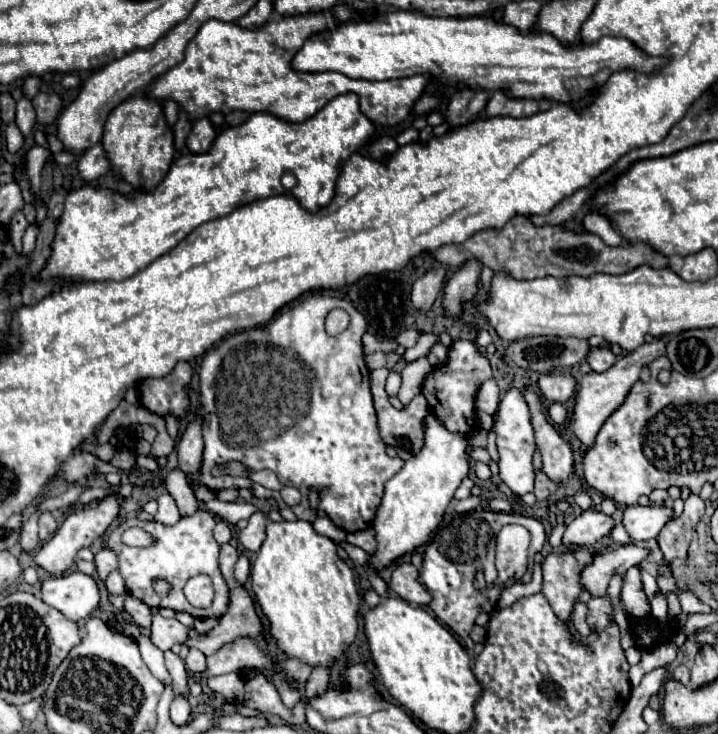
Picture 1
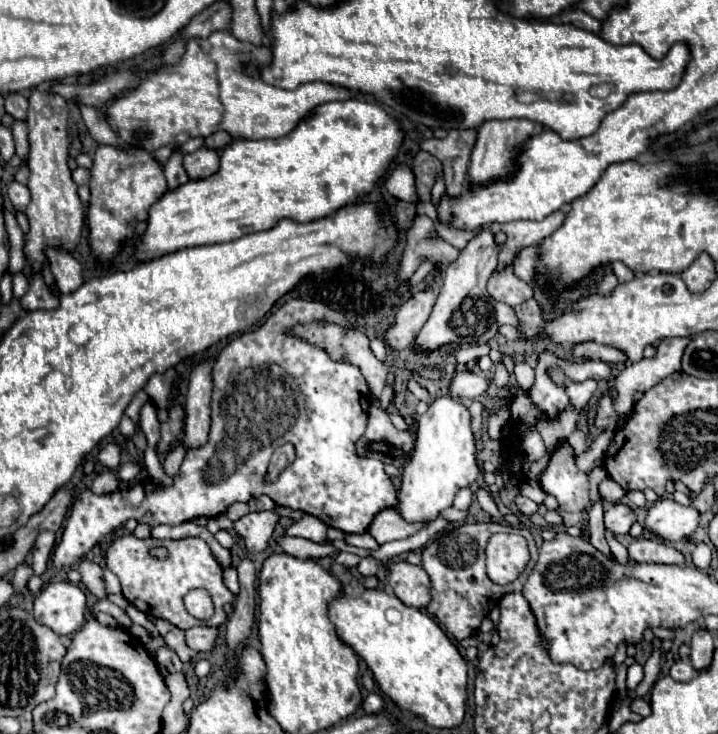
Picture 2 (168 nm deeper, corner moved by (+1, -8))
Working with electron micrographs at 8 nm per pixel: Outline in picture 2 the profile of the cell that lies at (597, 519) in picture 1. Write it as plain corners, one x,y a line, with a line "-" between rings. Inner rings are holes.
615,502
605,510
605,528
609,528
613,534
627,534
635,522
637,514
627,504

